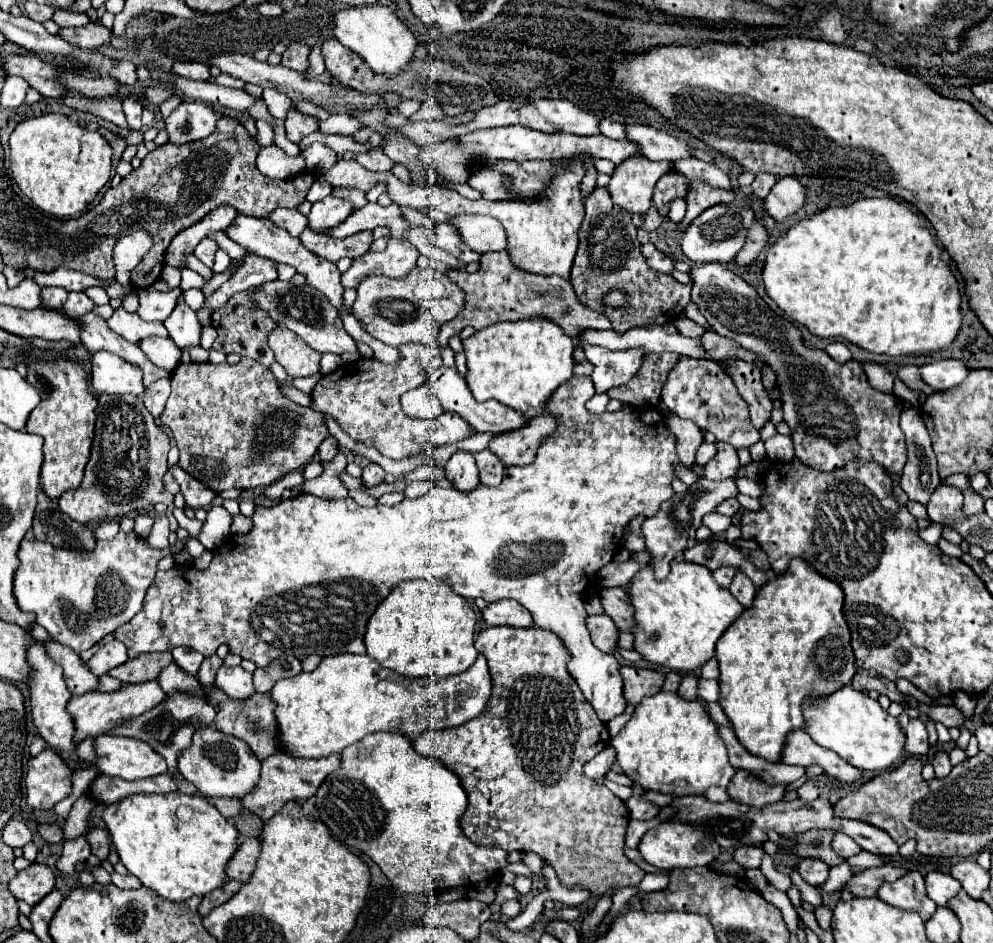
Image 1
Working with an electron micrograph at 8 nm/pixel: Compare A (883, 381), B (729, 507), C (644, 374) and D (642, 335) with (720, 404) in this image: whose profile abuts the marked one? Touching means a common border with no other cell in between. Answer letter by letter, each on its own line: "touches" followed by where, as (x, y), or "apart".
A: apart
B: apart
C: touches (666, 380)
D: touches (693, 357)

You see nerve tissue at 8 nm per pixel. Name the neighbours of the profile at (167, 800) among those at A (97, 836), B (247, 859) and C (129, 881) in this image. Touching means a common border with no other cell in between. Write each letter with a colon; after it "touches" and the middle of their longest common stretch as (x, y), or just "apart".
A: touches (109, 834)
B: touches (230, 861)
C: touches (136, 877)

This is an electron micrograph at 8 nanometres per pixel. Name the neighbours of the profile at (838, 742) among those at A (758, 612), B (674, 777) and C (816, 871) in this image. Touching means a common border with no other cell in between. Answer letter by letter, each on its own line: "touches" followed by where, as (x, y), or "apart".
A: touches (819, 698)
B: apart
C: apart

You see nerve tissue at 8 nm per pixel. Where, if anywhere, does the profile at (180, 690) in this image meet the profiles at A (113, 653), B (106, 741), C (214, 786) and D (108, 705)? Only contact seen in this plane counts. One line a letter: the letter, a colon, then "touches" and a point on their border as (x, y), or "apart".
A: apart
B: touches (146, 743)
C: touches (191, 743)
D: touches (147, 709)

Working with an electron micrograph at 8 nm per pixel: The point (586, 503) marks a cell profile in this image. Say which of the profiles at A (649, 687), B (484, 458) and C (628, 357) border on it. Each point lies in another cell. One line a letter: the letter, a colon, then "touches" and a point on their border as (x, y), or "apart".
A: touches (622, 685)
B: touches (495, 485)
C: touches (593, 383)

